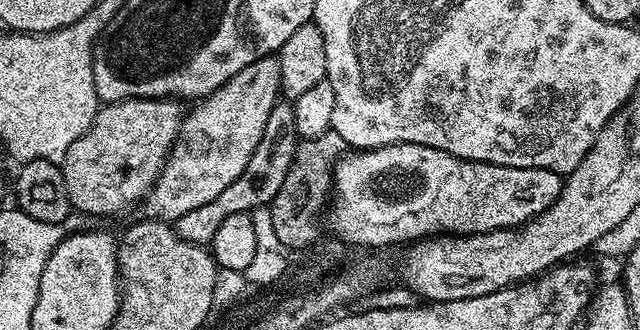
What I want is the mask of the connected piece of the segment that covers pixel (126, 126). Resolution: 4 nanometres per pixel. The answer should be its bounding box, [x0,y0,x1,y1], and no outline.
[62,99,182,217]

